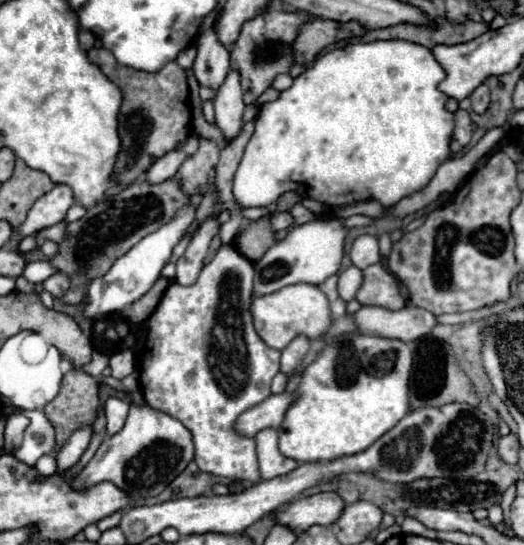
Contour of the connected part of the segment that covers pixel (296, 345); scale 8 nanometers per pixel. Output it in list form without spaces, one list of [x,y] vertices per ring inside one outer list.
[[[297,337],[293,339],[283,351],[281,351],[281,373],[291,377],[297,367],[301,365],[303,357],[307,355],[309,351],[309,339],[307,337]]]

